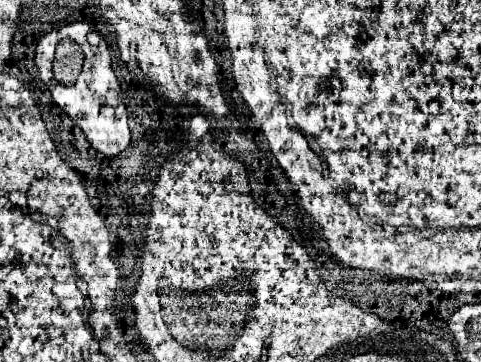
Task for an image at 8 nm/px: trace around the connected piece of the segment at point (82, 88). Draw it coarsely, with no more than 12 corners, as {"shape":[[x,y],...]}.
{"shape":[[54,40],[34,62],[64,114],[92,148],[118,156],[130,144],[128,114],[106,42],[74,86],[52,76]]}

